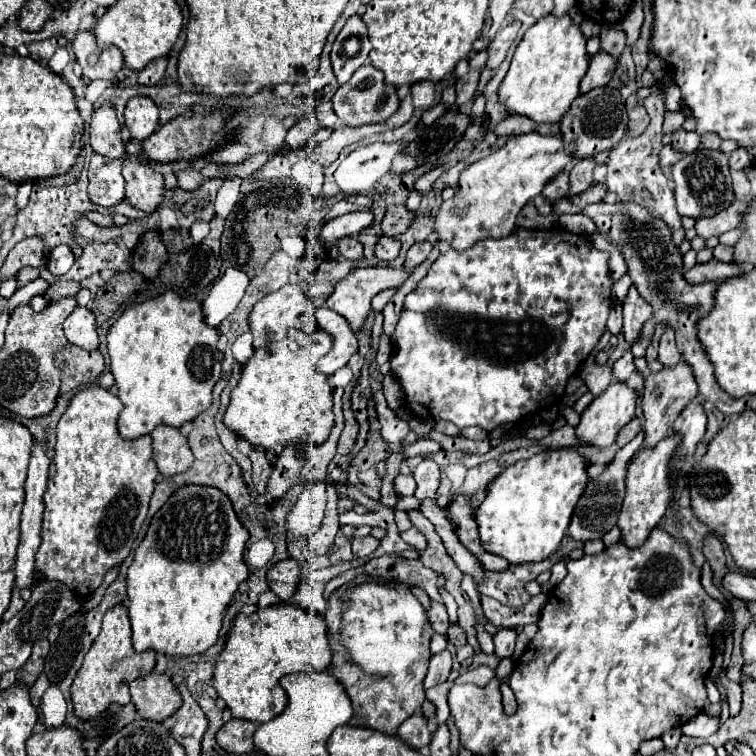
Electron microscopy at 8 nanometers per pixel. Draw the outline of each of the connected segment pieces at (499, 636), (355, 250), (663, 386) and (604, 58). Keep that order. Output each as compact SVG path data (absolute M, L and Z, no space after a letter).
M500 628L496 634L494 634L494 654L498 658L506 658L506 656L512 656L514 652L514 644L516 644L516 636L518 632L514 628Z
M354 236L340 240L338 248L340 248L340 256L344 256L346 260L354 260L354 262L358 262L358 260L364 258L364 246L362 246Z
M678 362L672 368L664 368L656 374L648 374L644 380L644 394L642 394L642 412L646 416L646 424L644 424L644 448L648 446L656 446L664 436L668 436L672 432L672 424L678 418L678 414L692 402L692 398L698 396L698 385L694 376L692 376L692 368L690 364Z
M600 50L596 56L592 56L588 72L586 72L586 76L580 84L580 92L588 92L592 88L606 86L614 76L616 64L618 64L618 60L614 56L610 56L608 52L604 52L604 50Z

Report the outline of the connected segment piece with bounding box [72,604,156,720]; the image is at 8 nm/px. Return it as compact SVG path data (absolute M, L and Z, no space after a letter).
M118 604L110 608L104 614L102 620L102 630L98 638L94 640L92 648L84 656L82 668L78 670L74 682L72 682L72 702L74 702L74 712L82 720L90 720L98 716L102 710L106 710L112 702L118 704L128 704L130 702L130 690L128 684L130 680L136 680L138 676L148 674L156 664L156 652L134 652L132 648L132 628L128 620L128 610L126 606Z

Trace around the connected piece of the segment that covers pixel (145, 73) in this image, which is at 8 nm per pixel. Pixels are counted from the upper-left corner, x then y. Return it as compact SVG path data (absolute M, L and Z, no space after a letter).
M156 58L152 62L148 62L148 66L144 70L138 72L138 80L140 84L146 84L146 86L152 86L152 84L158 84L166 72L166 58Z

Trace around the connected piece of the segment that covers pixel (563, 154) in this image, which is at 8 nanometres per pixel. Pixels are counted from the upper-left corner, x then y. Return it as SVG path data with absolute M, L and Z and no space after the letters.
M528 132L512 136L502 148L470 164L460 174L460 192L446 200L436 216L436 240L442 240L456 250L464 250L476 240L510 236L516 228L516 216L522 206L576 162L580 162L580 158L574 156L574 142L564 144L560 134L552 136Z

